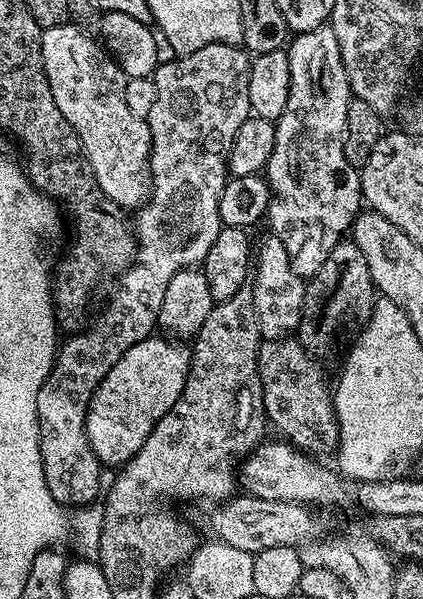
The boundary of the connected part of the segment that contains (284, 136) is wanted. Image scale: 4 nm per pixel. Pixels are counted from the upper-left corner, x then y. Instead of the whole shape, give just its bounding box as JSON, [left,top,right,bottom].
[266,25,362,281]

